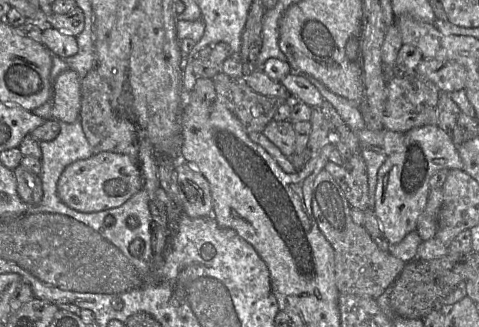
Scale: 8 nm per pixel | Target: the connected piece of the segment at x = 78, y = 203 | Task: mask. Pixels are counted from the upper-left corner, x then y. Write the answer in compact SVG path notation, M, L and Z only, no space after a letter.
M105 151L68 165L59 178L57 193L70 208L93 213L123 205L142 188L142 175L137 161L125 154Z

